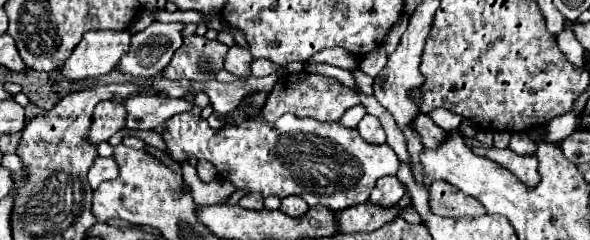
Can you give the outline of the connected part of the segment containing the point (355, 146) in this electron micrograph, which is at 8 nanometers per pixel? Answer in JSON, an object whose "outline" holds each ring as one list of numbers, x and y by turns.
{"outline":[[192,106,192,110,182,112,182,114,176,114,176,116,168,118,168,120,164,122,162,140,164,140,164,146,166,146,166,148,164,148,164,154,166,154,166,156,170,156,170,158,176,160,176,162,186,162,186,160,190,160,190,158,208,160,208,162,212,162,212,164,216,166,218,176,224,178,224,180,228,180,230,184,234,184,236,190,244,190,246,194,258,192,258,194,262,194,264,198,268,198,268,196,286,198,286,196,296,194,296,196,304,198,308,206,328,206,330,210,344,210,344,208,348,208,348,206,356,206,356,204,366,202,368,196,370,196,370,192,372,192,372,188,374,188,374,184,376,184,376,180,382,178,382,176,394,176,394,174,398,172,398,166,400,166,396,152,394,152,388,144,382,144,382,146,378,146,378,144,368,144,368,142,364,142,364,140,360,138,360,134,358,134,356,130,344,128,340,122,318,122,318,120,314,120,314,118,298,118,298,116,294,116,294,114,284,114,284,116,280,116,280,118,276,120,276,124,272,124,272,122,258,122,258,120,254,120,254,118,246,118,246,120,244,120,242,124,238,124,238,126,226,124,224,128,218,128,218,130,216,130,216,128,210,128,210,126,208,126,208,120,204,120,204,118,200,116,200,106]]}

